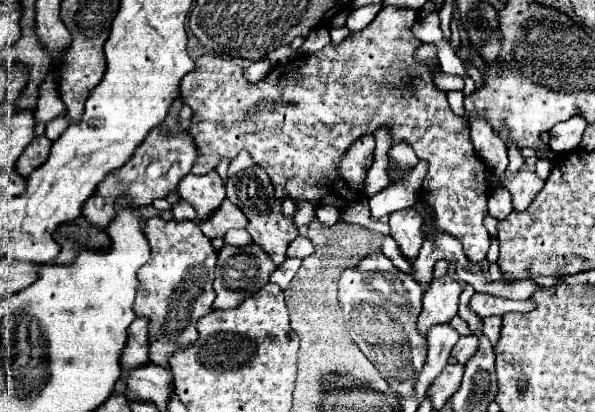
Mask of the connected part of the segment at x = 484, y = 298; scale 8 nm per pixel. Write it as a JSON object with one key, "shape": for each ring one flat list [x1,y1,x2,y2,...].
{"shape":[[473,294,471,302,469,302,471,310,481,316,493,316,493,314,507,314,507,312,529,312,533,310,533,302,525,300,525,302,515,302,515,300,507,300,507,298,497,298,497,296,489,296,489,294]]}

